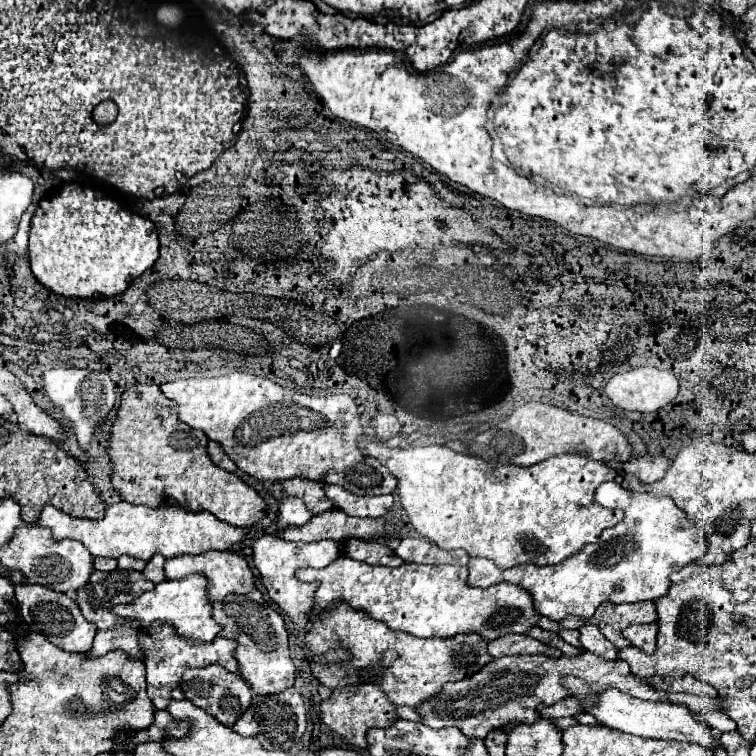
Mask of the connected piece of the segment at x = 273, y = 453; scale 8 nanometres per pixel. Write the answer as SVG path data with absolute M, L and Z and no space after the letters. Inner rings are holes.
M228 373L214 379L180 379L162 383L160 391L166 399L176 403L176 415L182 423L202 429L208 439L218 441L236 467L258 481L280 481L292 479L294 475L306 475L306 479L324 479L324 483L340 485L356 495L384 495L396 489L396 479L384 465L362 455L356 447L356 439L362 435L362 425L350 395L310 397L250 373Z

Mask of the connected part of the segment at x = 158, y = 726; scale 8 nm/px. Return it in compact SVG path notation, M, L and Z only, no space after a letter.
M156 711L154 723L150 727L146 727L144 731L132 731L128 735L128 739L138 745L138 743L150 743L150 741L162 741L164 737L184 737L188 733L188 723L180 721L176 725L176 721L166 715L166 711Z

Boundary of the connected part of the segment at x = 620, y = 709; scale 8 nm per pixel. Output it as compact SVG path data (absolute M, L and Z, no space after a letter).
M606 689L596 693L598 695L598 703L590 705L588 711L604 725L624 731L624 733L632 733L632 735L640 735L640 737L652 737L652 739L676 739L676 741L688 741L688 743L700 743L704 747L714 749L716 745L716 737L712 735L710 727L706 721L698 719L686 705L680 703L660 703L660 701L642 701L642 699L634 699L630 695L624 695L622 691Z

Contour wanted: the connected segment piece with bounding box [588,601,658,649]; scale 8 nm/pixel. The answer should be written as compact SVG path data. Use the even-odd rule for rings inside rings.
M640 601L640 603L602 603L592 619L588 623L596 625L602 635L606 635L608 641L612 641L618 649L630 647L630 641L622 635L622 631L634 623L652 623L658 619L656 607L652 601Z

